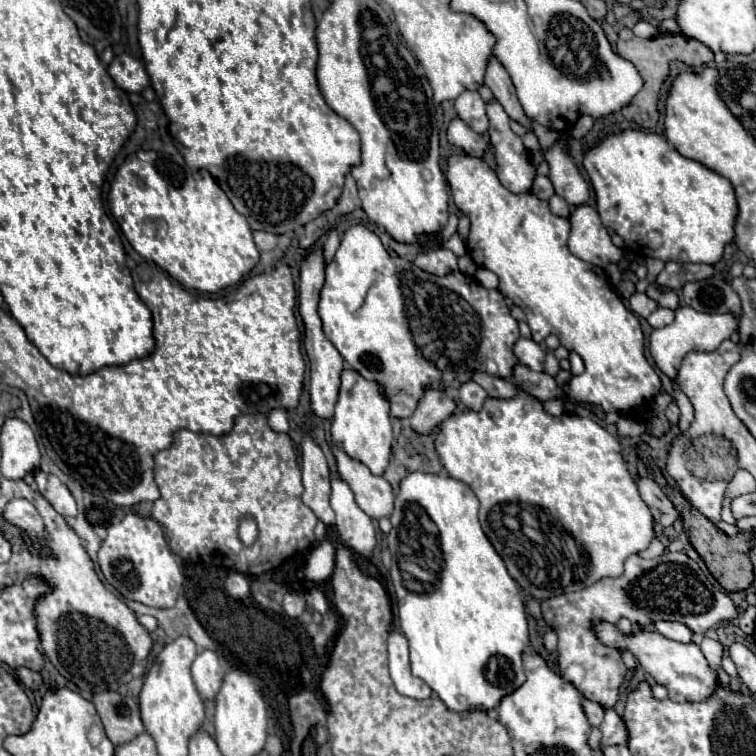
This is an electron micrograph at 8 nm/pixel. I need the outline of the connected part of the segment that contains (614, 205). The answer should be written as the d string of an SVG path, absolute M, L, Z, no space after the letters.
M625 129L625 131L619 131L619 133L611 133L605 139L601 139L599 145L595 145L595 147L591 147L591 149L587 149L583 153L583 167L589 173L591 185L595 189L597 211L599 211L601 223L607 229L613 229L617 235L621 235L625 245L629 249L633 249L635 253L643 255L643 257L655 257L655 259L661 259L661 261L679 261L679 263L687 263L689 261L689 263L709 263L709 265L713 265L713 263L721 261L723 247L733 241L733 223L735 223L735 215L737 215L737 201L735 201L735 191L733 191L731 181L721 177L719 173L707 169L699 161L693 161L693 159L687 159L687 157L679 155L675 151L675 147L671 147L667 143L667 139L657 135L657 133L645 133L641 129Z

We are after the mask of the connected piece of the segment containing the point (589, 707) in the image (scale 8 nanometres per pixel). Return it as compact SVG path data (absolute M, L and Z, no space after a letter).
M587 699L583 701L583 709L585 709L585 715L587 715L589 723L591 723L593 727L599 727L601 721L603 721L603 713L605 713L605 709L603 709L601 705L593 703L593 701L587 701Z

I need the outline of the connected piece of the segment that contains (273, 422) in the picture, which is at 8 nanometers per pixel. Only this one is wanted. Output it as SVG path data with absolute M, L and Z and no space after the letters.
M281 407L271 409L271 411L269 411L269 425L271 425L275 431L285 433L287 427L289 427L289 425L287 425L287 411L281 409Z

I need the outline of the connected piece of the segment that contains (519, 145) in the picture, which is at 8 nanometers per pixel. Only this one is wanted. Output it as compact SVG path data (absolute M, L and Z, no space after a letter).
M497 99L487 103L487 117L497 179L513 193L527 193L535 175L535 167L529 161L529 151L525 149L521 137L511 131L509 117Z

